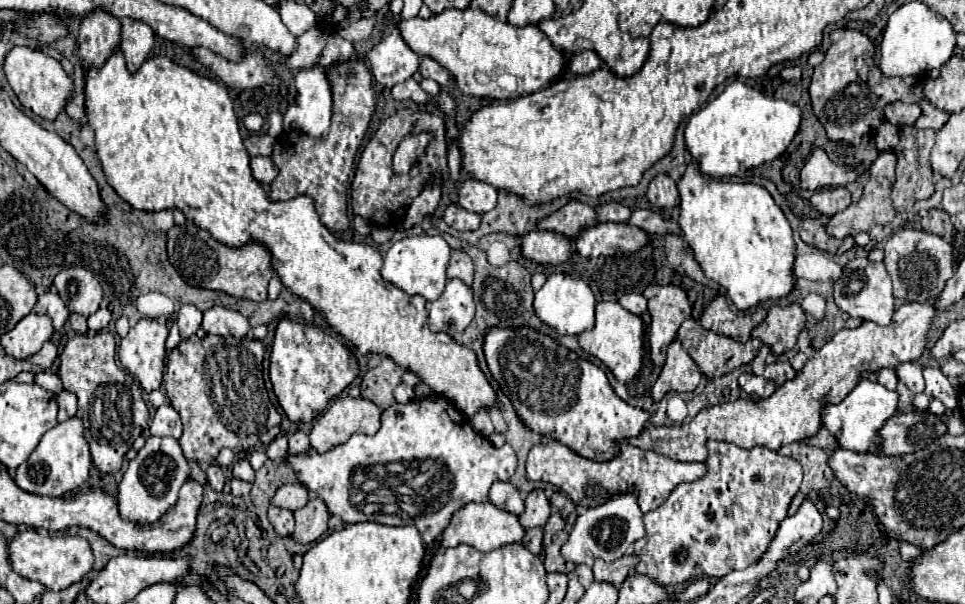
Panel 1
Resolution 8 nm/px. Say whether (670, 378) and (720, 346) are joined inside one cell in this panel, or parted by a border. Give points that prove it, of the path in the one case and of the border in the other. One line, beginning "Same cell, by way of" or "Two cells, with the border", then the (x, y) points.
Two cells, with the border (677, 338), (681, 342), (683, 349), (687, 351), (691, 359), (695, 361), (697, 367), (701, 370), (703, 377)

